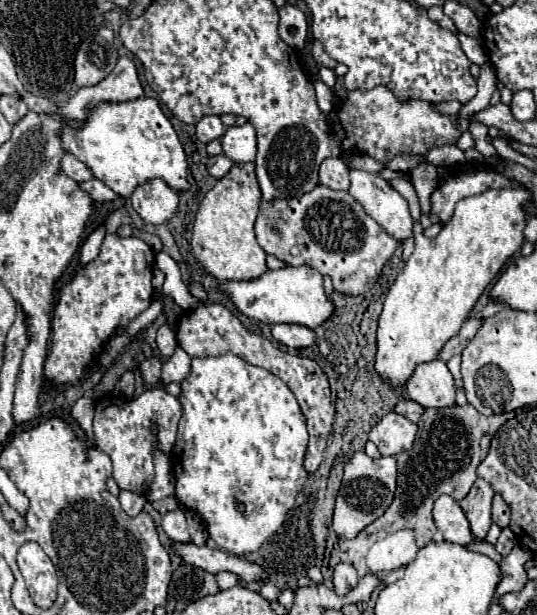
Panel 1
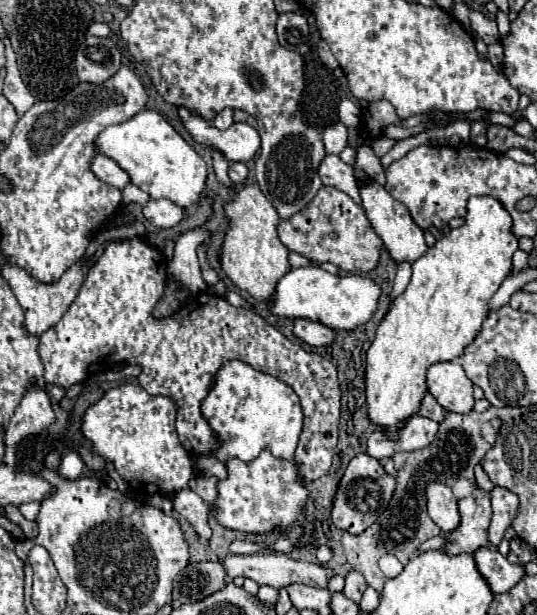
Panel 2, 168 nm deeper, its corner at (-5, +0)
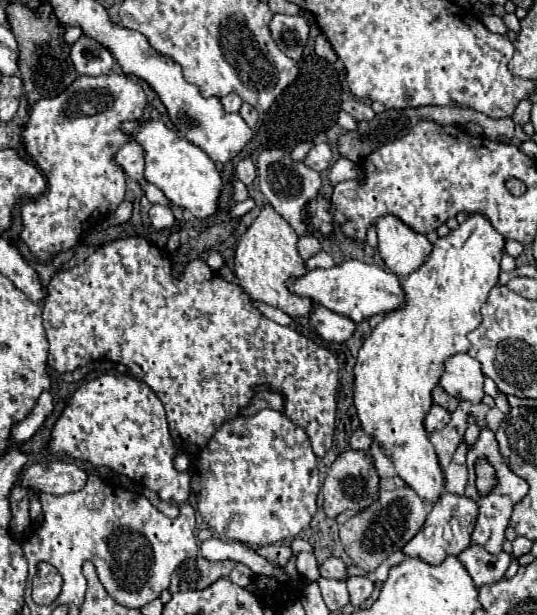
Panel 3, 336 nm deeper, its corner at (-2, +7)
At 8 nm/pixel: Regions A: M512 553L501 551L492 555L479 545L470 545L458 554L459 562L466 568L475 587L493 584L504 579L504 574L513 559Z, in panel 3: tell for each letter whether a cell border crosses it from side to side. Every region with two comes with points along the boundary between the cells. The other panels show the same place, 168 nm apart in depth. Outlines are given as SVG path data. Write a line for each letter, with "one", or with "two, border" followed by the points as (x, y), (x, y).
A: one

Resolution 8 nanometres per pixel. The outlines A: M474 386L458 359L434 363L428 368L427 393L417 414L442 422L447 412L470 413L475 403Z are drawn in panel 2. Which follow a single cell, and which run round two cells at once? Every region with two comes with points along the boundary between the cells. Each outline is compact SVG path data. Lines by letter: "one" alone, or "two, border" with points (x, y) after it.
A: two, border (427, 393), (437, 402), (447, 411)

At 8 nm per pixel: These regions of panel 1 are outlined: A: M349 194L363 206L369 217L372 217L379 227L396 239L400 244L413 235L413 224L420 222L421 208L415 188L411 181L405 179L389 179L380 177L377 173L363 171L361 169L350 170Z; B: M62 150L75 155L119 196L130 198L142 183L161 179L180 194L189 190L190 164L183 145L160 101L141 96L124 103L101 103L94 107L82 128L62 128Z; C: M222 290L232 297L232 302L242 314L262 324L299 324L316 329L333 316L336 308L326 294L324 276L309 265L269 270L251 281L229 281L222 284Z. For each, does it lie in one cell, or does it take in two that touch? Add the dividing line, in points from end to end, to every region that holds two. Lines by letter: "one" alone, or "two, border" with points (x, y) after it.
A: two, border (386, 182), (406, 201), (410, 216), (415, 222)
B: one
C: one

